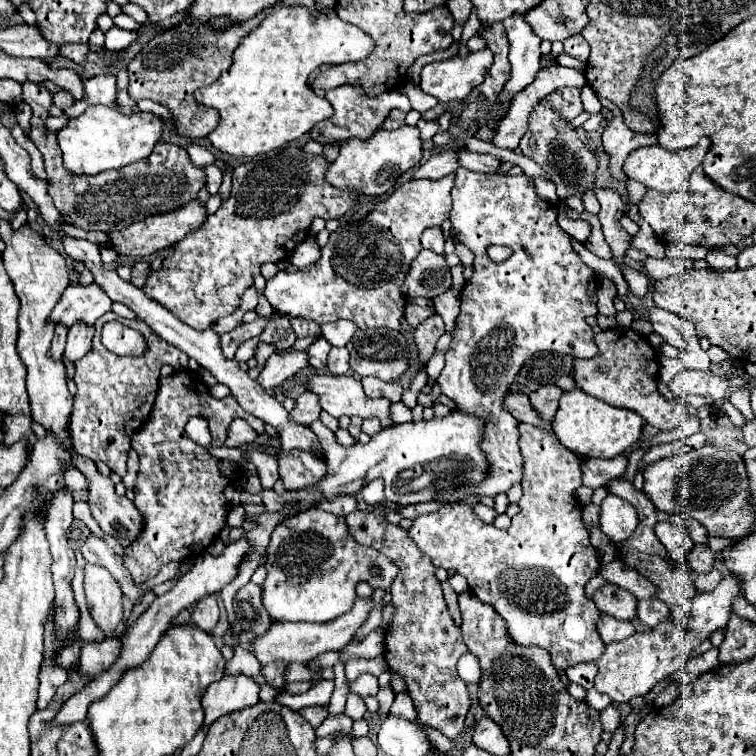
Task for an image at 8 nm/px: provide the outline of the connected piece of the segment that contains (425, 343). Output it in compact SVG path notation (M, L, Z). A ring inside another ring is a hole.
M434 314L426 318L414 332L414 340L418 346L420 360L428 360L436 348L438 338L444 334L444 320L440 314Z

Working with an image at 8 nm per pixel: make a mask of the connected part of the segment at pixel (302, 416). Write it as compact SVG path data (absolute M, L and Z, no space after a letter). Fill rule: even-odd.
M304 392L296 398L296 410L290 412L290 416L298 422L298 424L304 424L304 426L310 426L318 414L322 412L320 408L320 398L318 396L312 396L310 392Z

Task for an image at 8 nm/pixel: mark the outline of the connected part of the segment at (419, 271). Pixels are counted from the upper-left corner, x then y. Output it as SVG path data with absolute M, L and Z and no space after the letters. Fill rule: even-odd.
M422 250L410 266L410 272L404 282L404 294L436 298L450 288L452 274L450 266L446 264L446 258L436 252Z

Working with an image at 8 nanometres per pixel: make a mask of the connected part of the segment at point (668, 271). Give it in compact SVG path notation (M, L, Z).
M648 258L646 260L646 270L648 274L654 278L654 280L662 280L662 278L668 278L668 276L676 276L676 274L682 274L682 272L688 272L694 268L694 262L692 260L672 260L672 258Z

